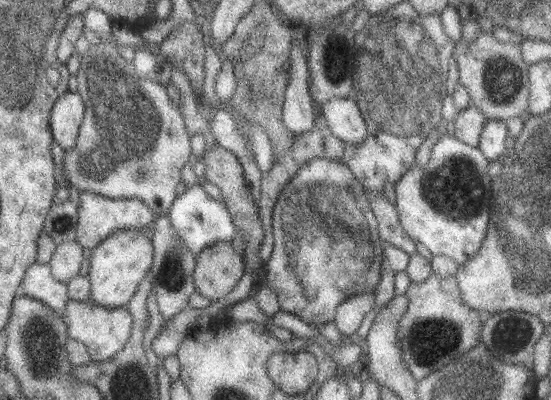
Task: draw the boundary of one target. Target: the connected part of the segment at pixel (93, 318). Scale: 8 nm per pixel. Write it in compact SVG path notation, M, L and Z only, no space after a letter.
M69 299L61 316L66 324L68 338L83 344L93 363L113 358L129 338L132 326L131 315L125 306L109 309L90 301L80 302Z

